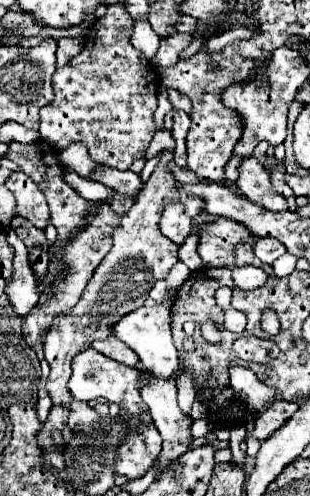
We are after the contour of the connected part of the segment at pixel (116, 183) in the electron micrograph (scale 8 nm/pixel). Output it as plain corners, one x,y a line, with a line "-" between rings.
100,167
96,173
92,173
92,179
114,189
116,193
130,195
130,197
136,197
140,193
140,189
144,187
144,181
140,179
140,175
136,175
132,171
112,169
112,167

